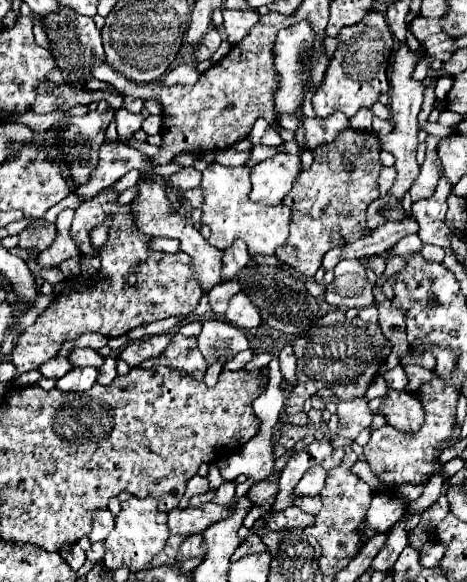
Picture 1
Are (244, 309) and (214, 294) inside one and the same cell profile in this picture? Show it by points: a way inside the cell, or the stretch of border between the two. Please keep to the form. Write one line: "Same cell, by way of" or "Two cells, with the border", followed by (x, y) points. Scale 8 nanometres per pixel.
Two cells, with the border (223, 318), (225, 316), (229, 304), (229, 299), (231, 299), (233, 295), (236, 295), (237, 293), (241, 292)

